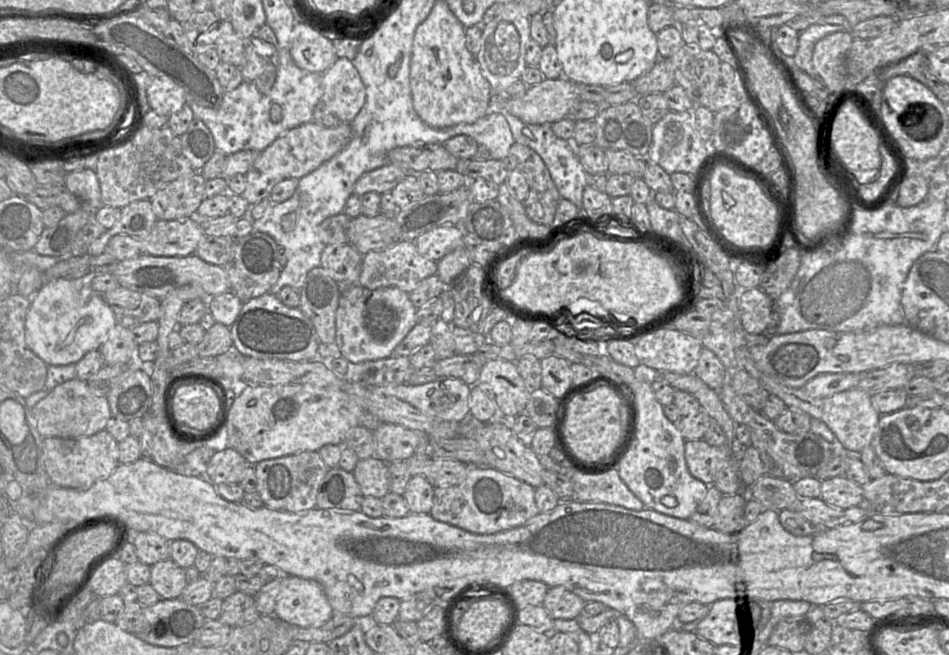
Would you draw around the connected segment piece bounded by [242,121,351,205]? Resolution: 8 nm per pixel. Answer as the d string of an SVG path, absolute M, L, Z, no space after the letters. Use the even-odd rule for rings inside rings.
M311 121L285 132L260 152L246 173L247 186L242 197L251 205L267 199L277 183L286 179L300 179L318 169L344 148L350 137L351 126L345 122L327 127Z

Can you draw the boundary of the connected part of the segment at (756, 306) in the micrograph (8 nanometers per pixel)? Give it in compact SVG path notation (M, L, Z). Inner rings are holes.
M760 288L740 291L740 325L747 334L761 335L771 331L773 303Z

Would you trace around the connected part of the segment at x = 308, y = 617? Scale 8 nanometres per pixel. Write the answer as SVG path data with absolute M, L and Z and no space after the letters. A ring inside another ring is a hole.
M283 575L274 616L299 627L319 627L333 616L327 596L319 583L298 576Z

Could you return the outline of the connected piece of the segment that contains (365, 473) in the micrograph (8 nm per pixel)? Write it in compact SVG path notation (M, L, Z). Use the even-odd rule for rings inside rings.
M377 457L360 459L352 473L363 496L381 499L390 492L388 463L385 461Z

